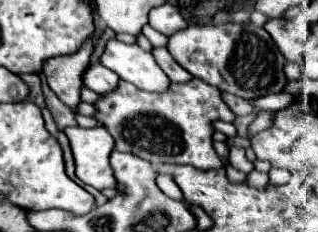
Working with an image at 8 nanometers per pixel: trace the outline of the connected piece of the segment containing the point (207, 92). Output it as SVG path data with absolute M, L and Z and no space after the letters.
M201 79L171 83L163 93L141 91L129 81L119 81L119 85L111 93L101 95L93 107L97 109L95 119L113 135L117 151L133 153L153 165L181 163L197 169L217 169L223 165L211 141L215 133L213 121L233 122L235 119L219 91Z

